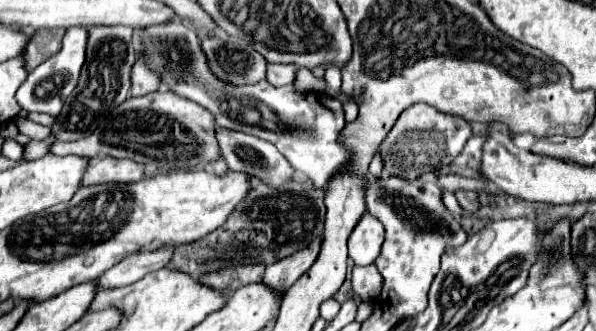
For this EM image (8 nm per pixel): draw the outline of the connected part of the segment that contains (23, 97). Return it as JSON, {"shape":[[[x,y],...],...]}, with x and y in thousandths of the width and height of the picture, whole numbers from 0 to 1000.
{"shape":[[[138,82],[114,88],[114,100],[107,106],[107,124],[104,124],[104,148],[91,172],[77,178],[70,196],[64,196],[47,227],[47,239],[37,251],[37,263],[30,269],[27,305],[30,305],[34,329],[40,329],[44,341],[54,341],[54,335],[67,335],[67,341],[81,341],[81,347],[101,341],[107,299],[121,281],[121,269],[131,251],[134,202],[141,196],[141,166],[144,166],[144,118],[148,118],[144,88],[138,88]]]}

